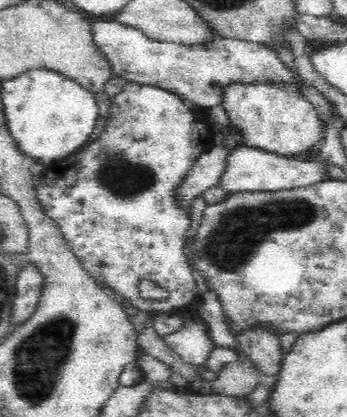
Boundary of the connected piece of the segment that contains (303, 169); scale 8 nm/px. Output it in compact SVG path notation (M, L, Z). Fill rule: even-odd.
M242 144L234 147L233 150L228 150L228 156L224 160L224 172L218 180L218 186L229 193L274 192L310 186L324 178L326 178L326 170L318 160L292 159L290 156L285 157Z

